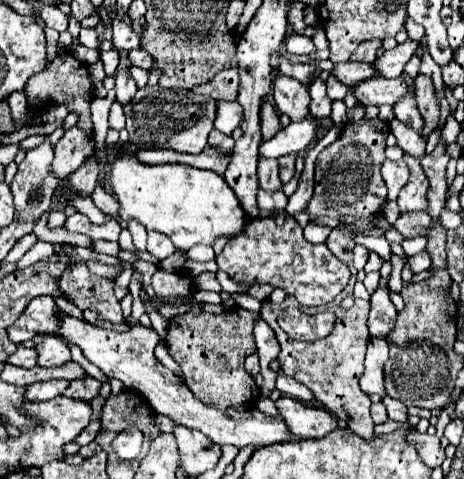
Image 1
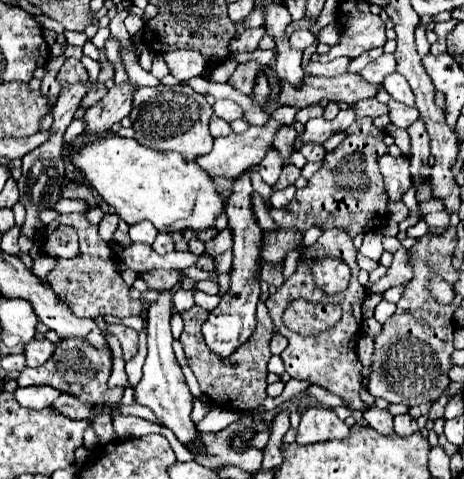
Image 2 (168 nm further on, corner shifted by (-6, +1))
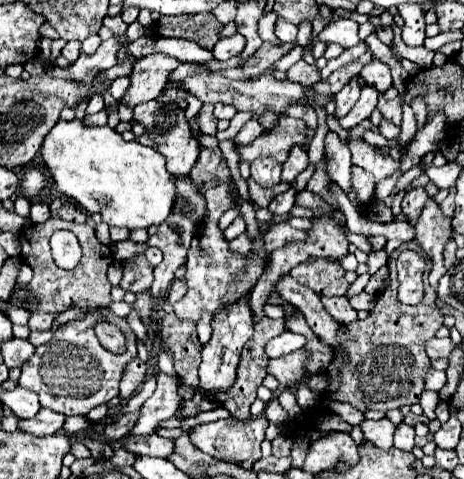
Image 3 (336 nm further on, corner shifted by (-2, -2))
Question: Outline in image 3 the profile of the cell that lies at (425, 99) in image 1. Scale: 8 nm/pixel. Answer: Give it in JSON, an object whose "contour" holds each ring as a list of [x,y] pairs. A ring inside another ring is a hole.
{"contour":[[[410,187],[404,191],[404,197],[402,197],[402,213],[408,217],[408,221],[414,225],[424,203],[428,199],[428,193],[424,187]]]}

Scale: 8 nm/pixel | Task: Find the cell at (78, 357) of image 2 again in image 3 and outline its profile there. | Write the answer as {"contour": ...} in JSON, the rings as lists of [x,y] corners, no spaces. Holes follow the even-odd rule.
{"contour":[[[94,313],[84,315],[82,319],[70,321],[64,327],[54,331],[54,337],[36,349],[32,359],[24,363],[22,375],[18,379],[18,385],[24,389],[30,389],[34,393],[40,393],[42,407],[48,407],[52,411],[64,413],[64,415],[88,415],[94,407],[108,403],[118,395],[118,383],[124,365],[136,357],[136,335],[126,323],[126,319],[108,313],[104,317],[98,317]],[[104,319],[108,323],[114,323],[118,329],[122,329],[126,337],[126,351],[112,353],[104,349],[96,337],[94,325]]]}

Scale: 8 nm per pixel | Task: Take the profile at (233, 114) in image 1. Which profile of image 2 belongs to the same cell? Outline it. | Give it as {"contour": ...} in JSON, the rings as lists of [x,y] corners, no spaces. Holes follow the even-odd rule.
{"contour":[[[216,100],[214,114],[224,118],[226,122],[232,122],[236,118],[242,118],[242,108],[236,102],[232,102],[232,100]]]}

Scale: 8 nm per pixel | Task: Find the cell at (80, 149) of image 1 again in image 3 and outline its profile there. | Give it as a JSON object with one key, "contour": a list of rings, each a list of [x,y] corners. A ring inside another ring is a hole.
{"contour":[[[154,53],[138,59],[128,77],[130,87],[126,89],[124,97],[116,101],[116,107],[118,105],[136,107],[138,103],[156,99],[162,93],[162,87],[168,81],[170,71],[174,71],[178,65],[180,65],[178,59],[162,53]]]}

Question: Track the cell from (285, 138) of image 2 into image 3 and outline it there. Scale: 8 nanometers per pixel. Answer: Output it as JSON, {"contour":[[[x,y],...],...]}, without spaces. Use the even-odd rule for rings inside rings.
{"contour":[[[292,147],[286,163],[282,165],[282,181],[294,181],[300,171],[304,171],[308,165],[308,153],[302,147]]]}

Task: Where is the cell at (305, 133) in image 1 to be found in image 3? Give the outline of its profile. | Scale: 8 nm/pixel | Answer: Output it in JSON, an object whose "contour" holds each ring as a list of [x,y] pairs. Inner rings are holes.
{"contour":[[[364,85],[360,99],[358,99],[356,105],[350,109],[350,113],[344,115],[344,119],[340,119],[340,125],[342,125],[344,129],[350,129],[350,127],[358,125],[360,121],[368,119],[370,113],[376,109],[376,103],[378,103],[378,91],[376,91],[374,87],[370,87],[370,85]]]}

